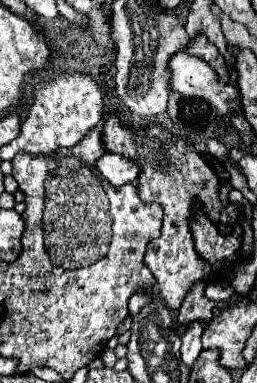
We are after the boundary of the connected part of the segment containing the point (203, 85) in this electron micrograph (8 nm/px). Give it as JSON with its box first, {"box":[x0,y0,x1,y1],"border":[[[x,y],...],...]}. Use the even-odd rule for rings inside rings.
{"box":[169,52,241,116],"border":[[[177,52],[169,58],[171,68],[171,90],[183,94],[185,98],[205,98],[221,116],[229,112],[241,114],[239,90],[233,84],[217,82],[217,74],[207,62],[193,58],[185,52]]]}

